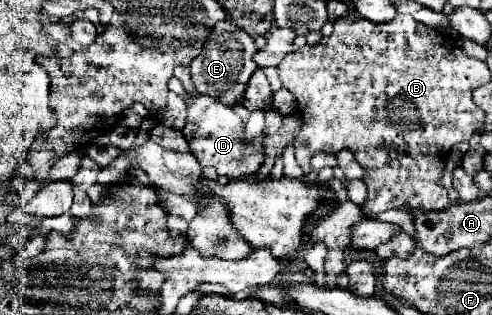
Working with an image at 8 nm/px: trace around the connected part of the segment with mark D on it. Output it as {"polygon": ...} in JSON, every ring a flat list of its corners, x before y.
{"polygon":[[201,95,189,99,189,121,183,135,201,167,213,167,219,175,239,179,257,173,257,169,263,165,263,133,253,139,245,137,245,123,241,117,237,117,231,107,225,107,211,97]]}

